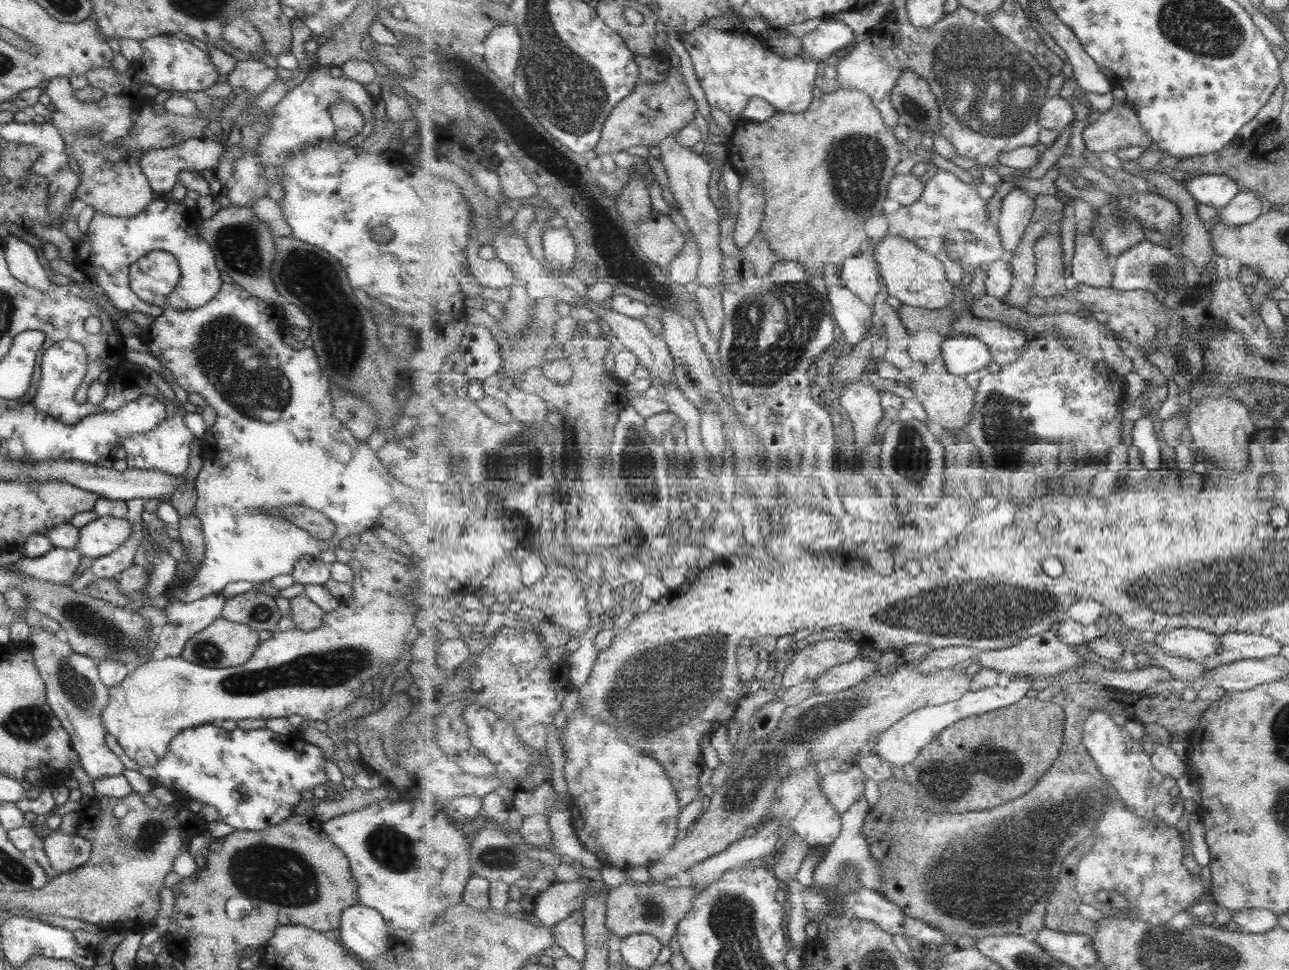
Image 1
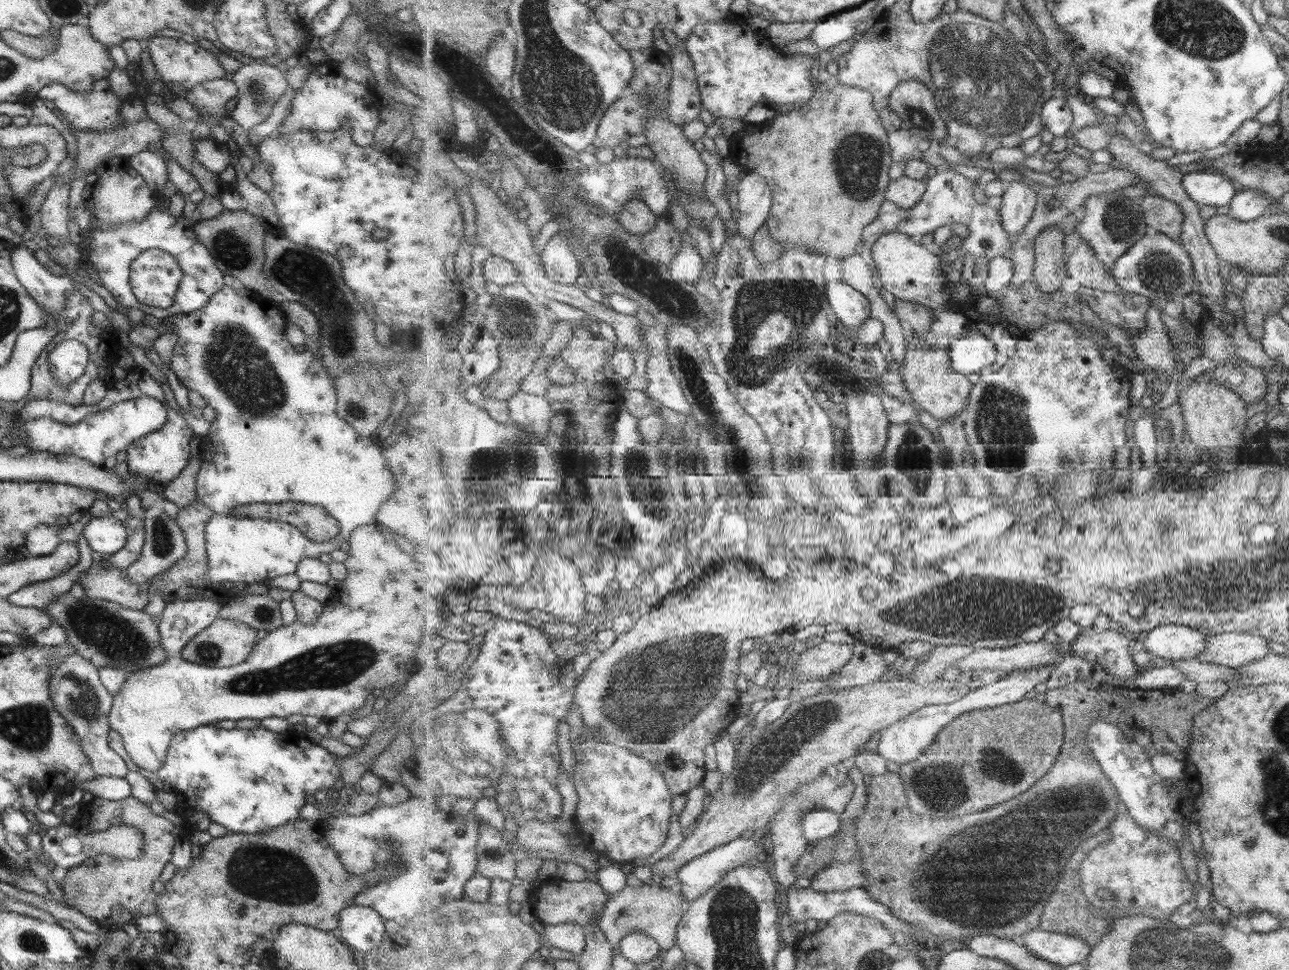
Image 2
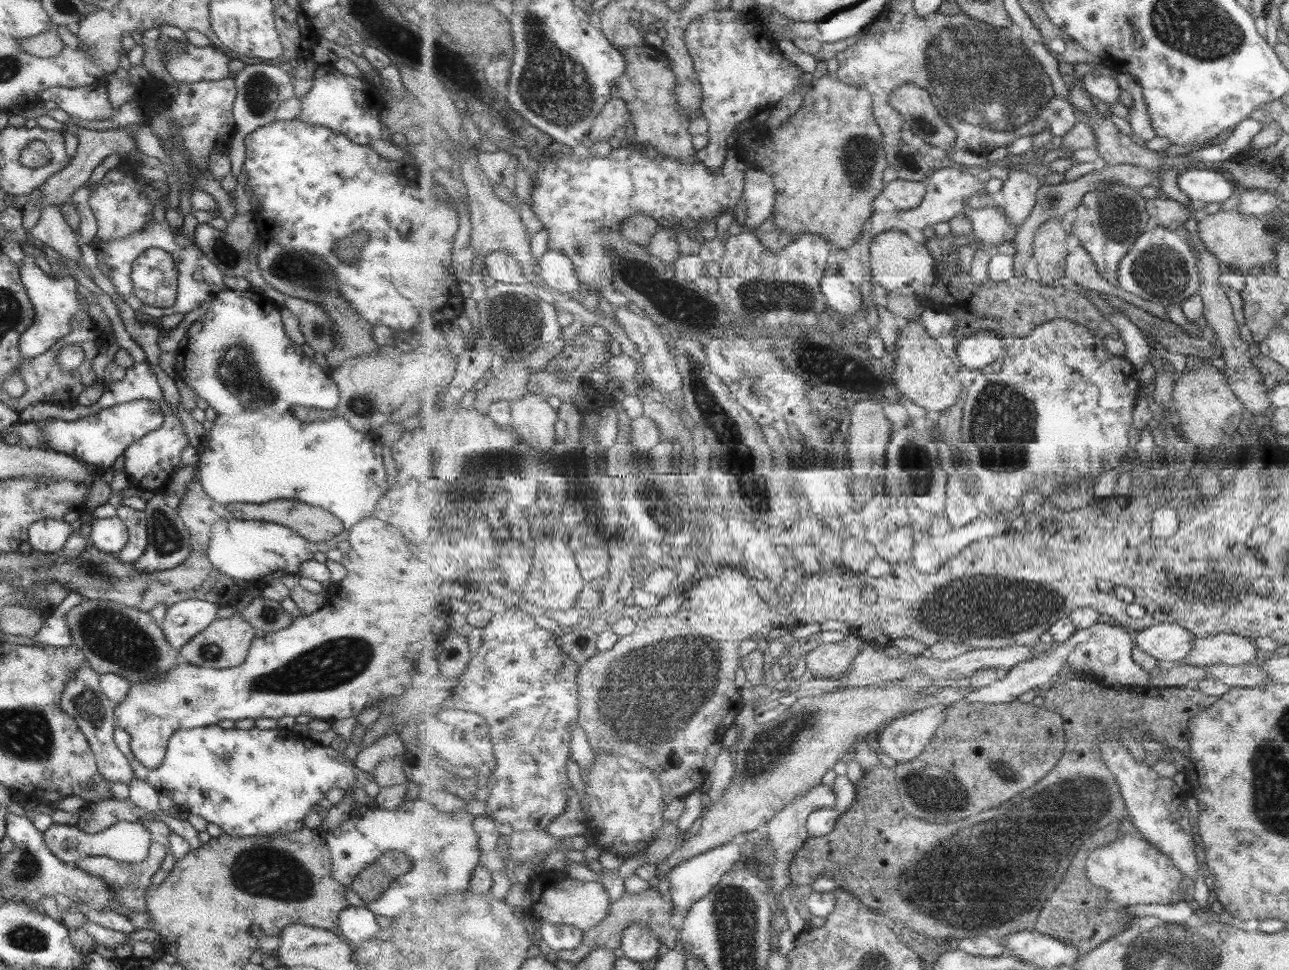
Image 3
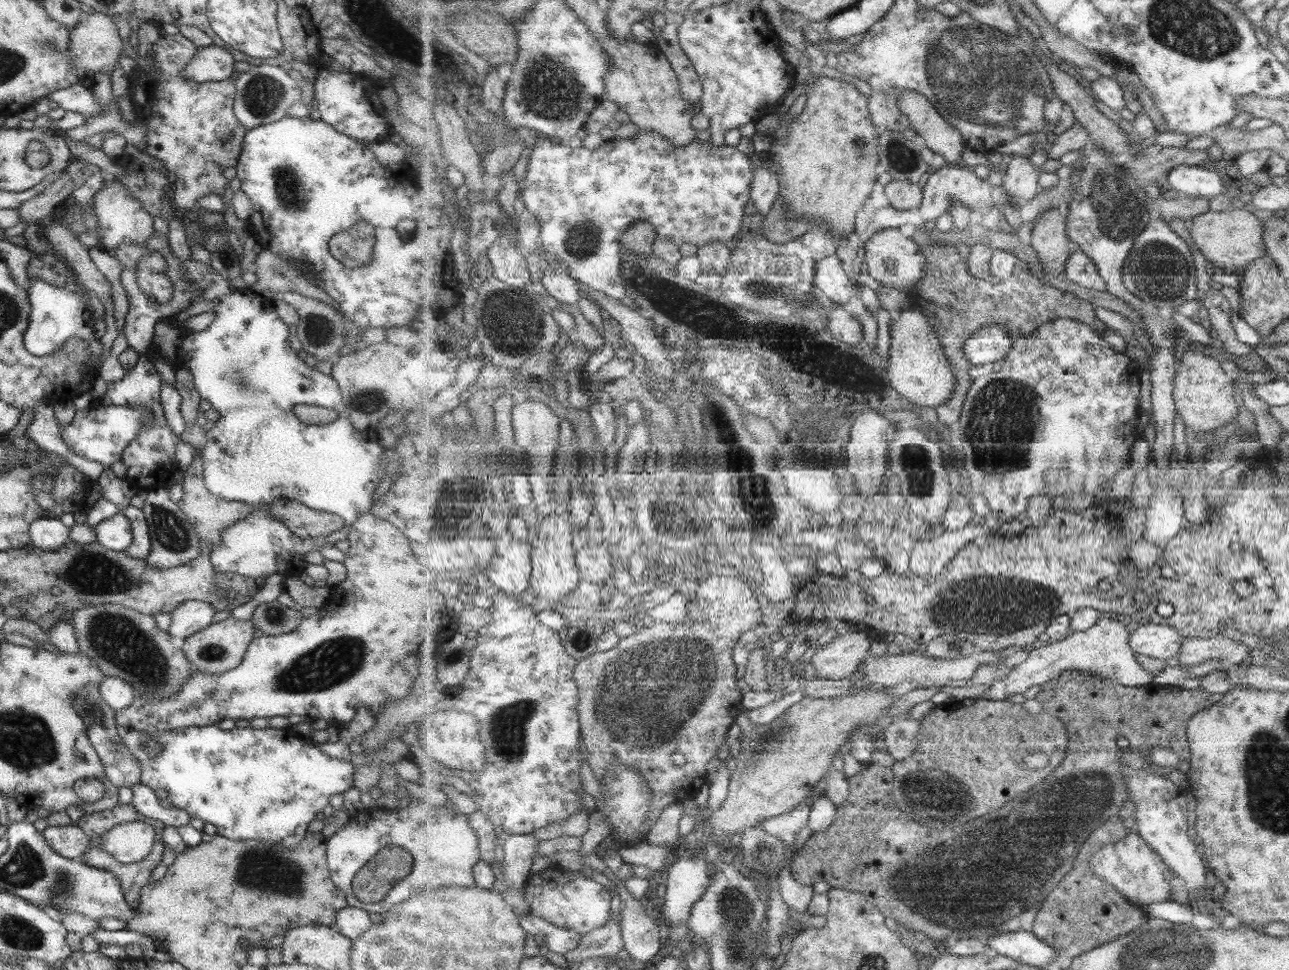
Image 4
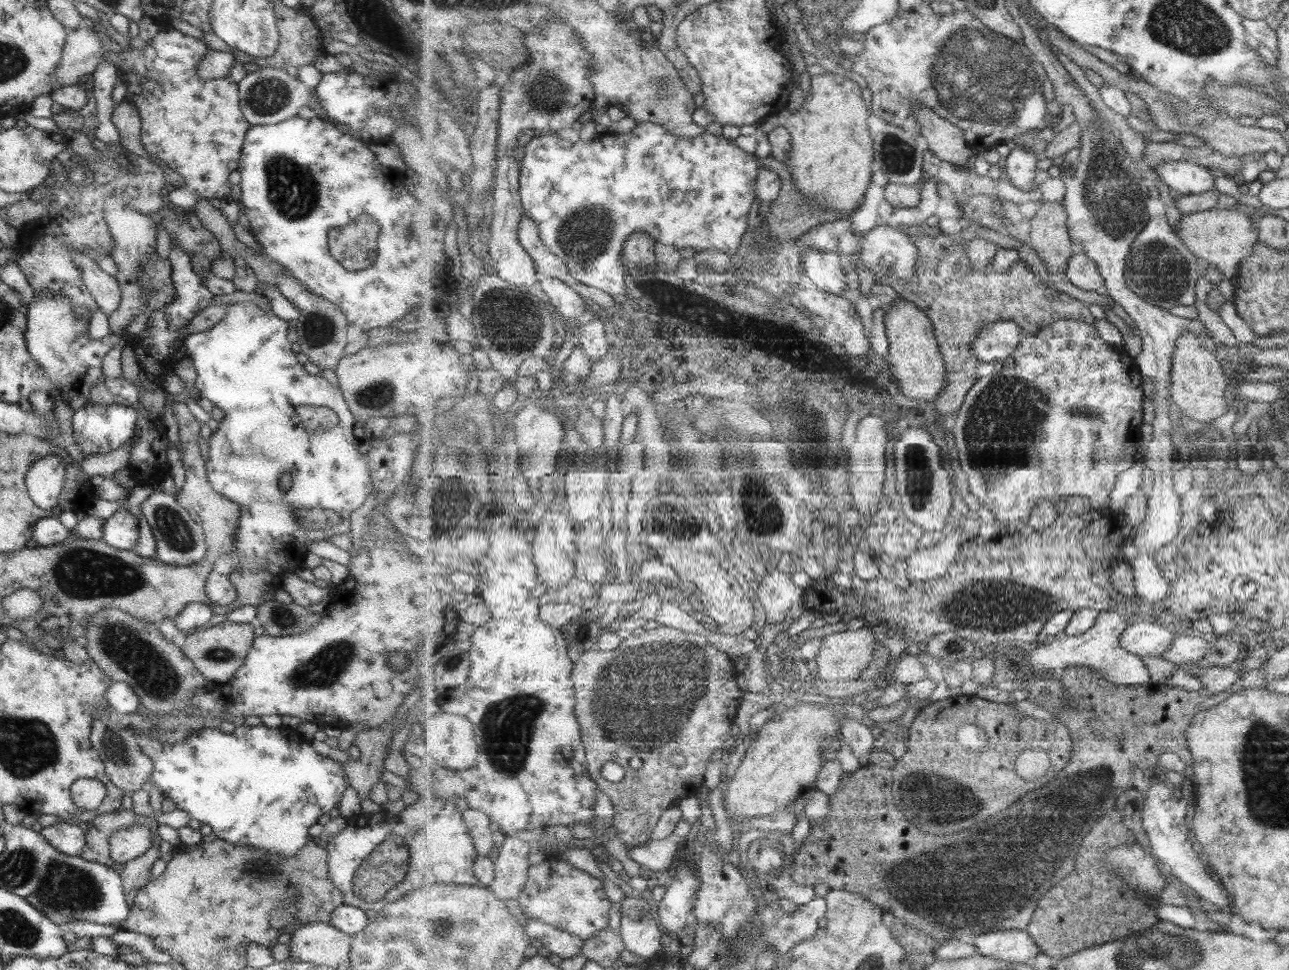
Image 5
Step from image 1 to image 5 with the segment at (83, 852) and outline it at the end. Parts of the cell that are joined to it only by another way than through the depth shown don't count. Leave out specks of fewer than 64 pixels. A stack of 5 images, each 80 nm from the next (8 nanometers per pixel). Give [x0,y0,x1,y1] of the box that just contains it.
[38,821,150,863]

